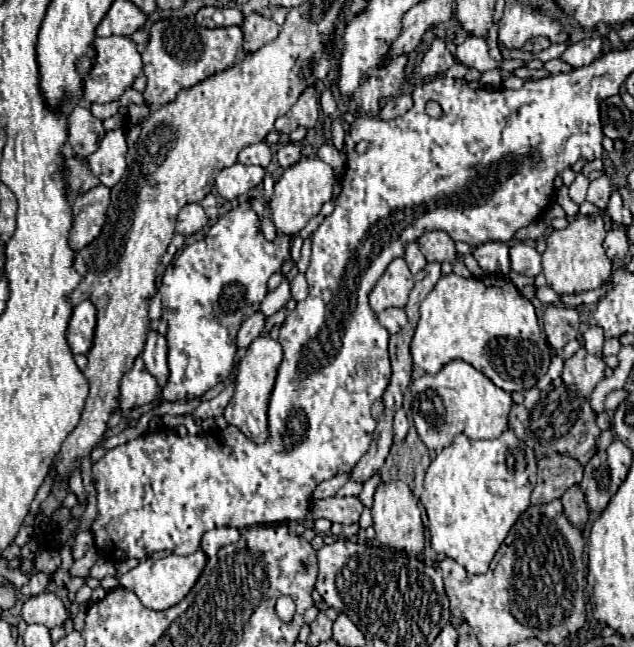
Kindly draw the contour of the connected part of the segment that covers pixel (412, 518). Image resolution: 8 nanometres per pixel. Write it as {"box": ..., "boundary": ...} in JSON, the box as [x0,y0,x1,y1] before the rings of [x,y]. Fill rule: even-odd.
{"box":[373,481,423,556],"boundary":[[[391,481],[391,483],[381,483],[375,491],[373,497],[373,527],[375,527],[375,537],[391,547],[405,551],[409,556],[416,556],[423,551],[423,523],[421,523],[421,511],[417,507],[417,499],[413,497],[411,489],[403,481]]]}

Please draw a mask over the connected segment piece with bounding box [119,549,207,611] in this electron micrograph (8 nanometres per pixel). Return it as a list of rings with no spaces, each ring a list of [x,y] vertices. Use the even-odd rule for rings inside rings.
[[[201,549],[187,557],[167,555],[161,559],[143,559],[143,561],[139,561],[139,565],[135,569],[125,573],[119,579],[119,583],[121,583],[121,587],[133,591],[145,607],[149,607],[153,611],[163,611],[163,609],[177,605],[179,601],[183,601],[183,597],[191,591],[191,587],[199,579],[199,575],[205,567],[205,561],[207,561],[207,557],[203,555]]]

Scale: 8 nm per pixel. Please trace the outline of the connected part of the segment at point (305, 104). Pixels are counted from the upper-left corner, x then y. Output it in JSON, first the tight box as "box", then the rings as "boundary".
{"box":[275,87,319,133],"boundary":[[[309,87],[309,89],[297,99],[297,103],[291,107],[291,111],[275,121],[275,129],[277,129],[279,133],[291,133],[291,131],[295,131],[295,127],[299,127],[299,125],[311,129],[311,127],[317,123],[317,117],[319,117],[317,93],[315,93],[313,87]]]}

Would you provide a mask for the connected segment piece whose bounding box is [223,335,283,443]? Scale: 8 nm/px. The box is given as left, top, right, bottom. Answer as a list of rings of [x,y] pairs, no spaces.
[[[269,335],[257,337],[237,367],[235,393],[223,413],[229,425],[239,427],[255,443],[263,443],[267,439],[267,399],[269,399],[271,387],[275,383],[275,375],[277,375],[281,357],[283,357],[283,353],[281,353],[279,341],[275,341]]]

